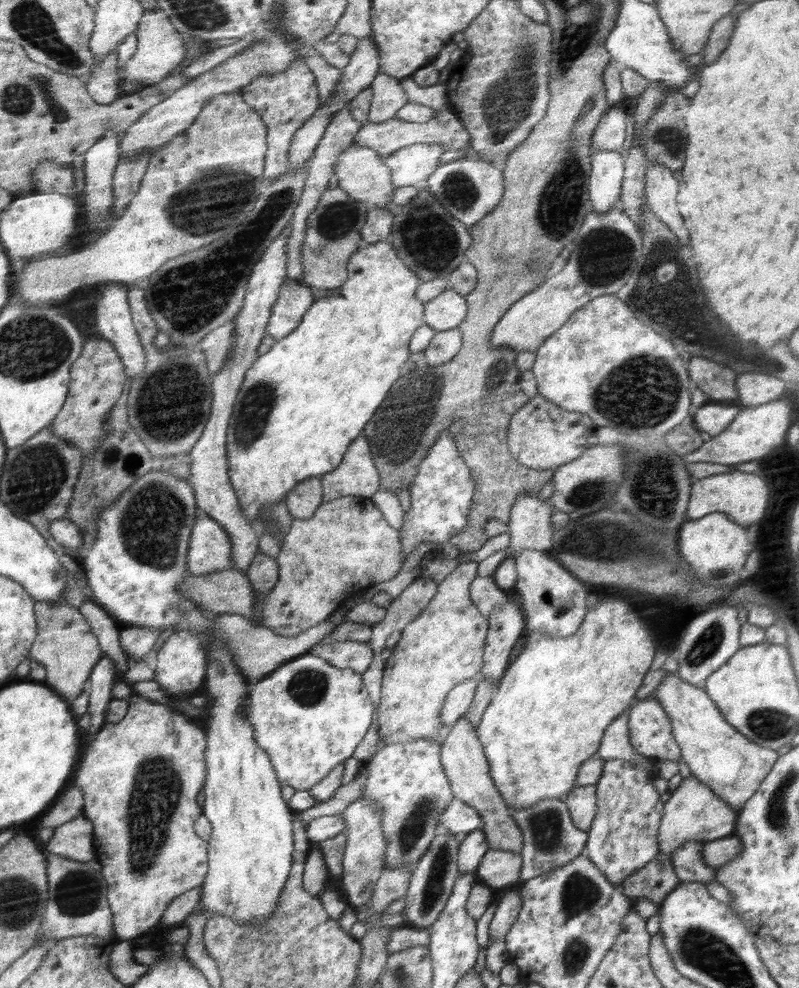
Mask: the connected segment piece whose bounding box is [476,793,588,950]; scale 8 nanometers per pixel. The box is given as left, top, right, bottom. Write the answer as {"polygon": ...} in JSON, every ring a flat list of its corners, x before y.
{"polygon":[[564,793,562,798,547,798,538,804,529,806,526,809,514,809,510,807,511,814,519,823,519,826,525,830,526,844,521,850,522,866,519,872,519,879,512,885,508,885,503,889,494,892,491,905,486,909,486,912,476,921,478,923,478,943,482,950,488,950,490,946,489,940,489,922,496,910,498,901,501,896,525,883,527,880,536,878,537,876,546,874,555,868,564,866,572,862,574,858,581,854,582,848,588,840,587,831,580,830,574,826,565,799,568,793]]}

